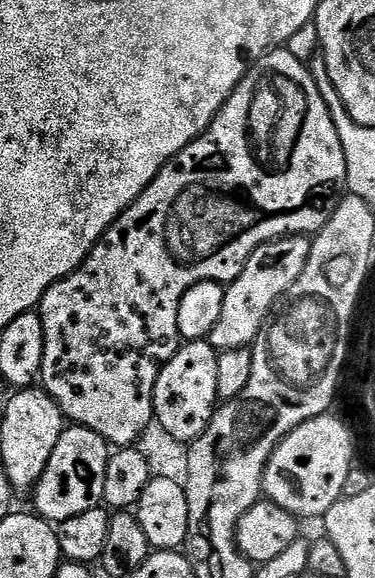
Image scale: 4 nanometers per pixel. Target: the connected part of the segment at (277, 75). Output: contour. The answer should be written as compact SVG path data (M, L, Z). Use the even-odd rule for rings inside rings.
M274 49L268 55L264 55L262 59L258 59L256 63L250 67L248 73L243 77L243 81L239 81L239 85L231 93L231 97L227 97L227 101L219 109L219 113L211 121L211 125L201 134L198 139L191 139L187 146L181 148L181 152L173 156L170 163L166 163L163 170L157 172L155 181L151 181L151 185L147 185L147 189L143 189L141 195L136 196L133 202L129 204L127 210L120 212L117 218L110 222L109 226L104 228L101 239L91 249L91 253L79 265L79 269L75 269L67 277L63 277L55 285L51 285L51 289L47 289L47 293L41 299L39 314L43 321L43 361L41 362L41 374L39 376L40 386L47 392L53 400L59 405L61 414L65 416L70 424L86 427L95 433L99 433L104 437L105 442L112 445L114 448L134 446L138 441L137 438L148 429L149 426L154 426L155 416L153 413L153 394L155 393L155 385L159 381L159 373L167 361L171 361L171 357L175 357L175 353L182 345L182 337L179 333L179 301L183 297L183 293L187 293L187 289L191 289L191 285L199 285L203 281L215 281L222 285L228 285L235 281L235 277L239 277L239 273L243 273L243 265L247 265L247 261L251 257L251 253L255 253L255 249L259 249L259 245L263 245L272 239L282 239L284 235L307 235L314 236L318 231L323 229L323 225L327 225L327 221L331 221L331 217L335 213L335 209L339 209L341 200L346 194L349 182L347 181L347 157L343 157L343 141L339 141L339 133L335 129L335 121L331 117L329 107L323 101L323 97L319 93L316 81L313 80L312 73L309 72L308 66L300 63L295 57L291 57L291 53L287 49Z

